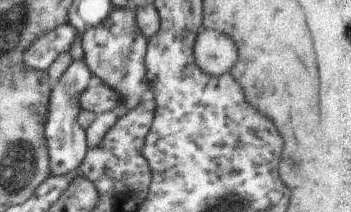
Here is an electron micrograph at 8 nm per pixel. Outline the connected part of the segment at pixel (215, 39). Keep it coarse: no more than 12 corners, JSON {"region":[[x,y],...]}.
{"region":[[198,31],[196,66],[212,76],[229,73],[238,59],[230,37]]}

